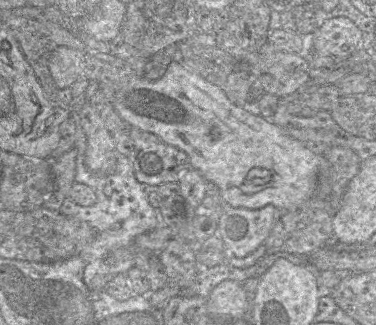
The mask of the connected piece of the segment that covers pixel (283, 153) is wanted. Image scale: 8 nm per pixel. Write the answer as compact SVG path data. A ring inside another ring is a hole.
M171 62L158 80L137 76L128 82L115 92L113 106L130 126L155 134L165 143L186 152L192 169L197 170L206 181L214 182L220 188L223 200L232 207L260 209L270 204L282 212L293 211L316 192L322 155L310 151L271 120L233 104L222 88L179 62Z

